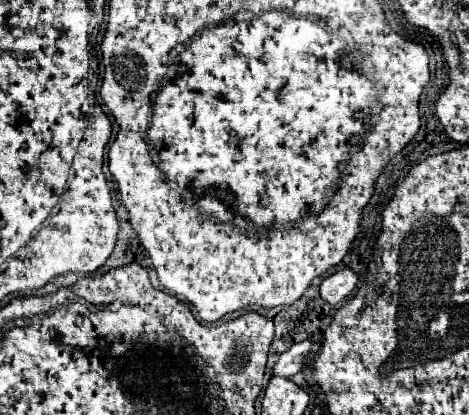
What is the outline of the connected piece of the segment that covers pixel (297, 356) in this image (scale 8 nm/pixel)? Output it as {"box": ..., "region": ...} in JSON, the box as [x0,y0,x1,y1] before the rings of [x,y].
{"box":[273,341,311,377],"region":[[[301,341],[301,343],[293,345],[273,365],[273,377],[293,377],[293,375],[297,375],[305,367],[309,351],[311,351],[311,341]]]}

